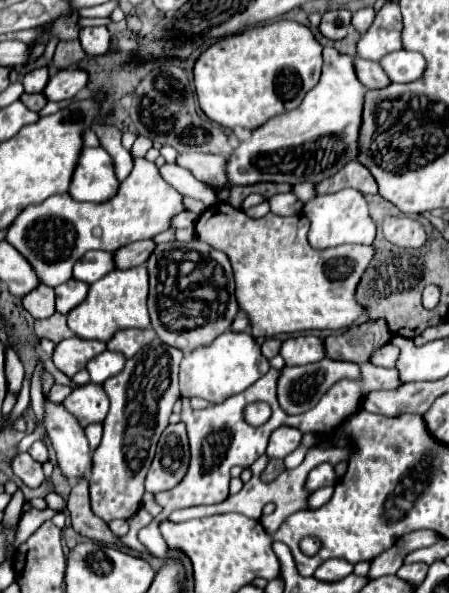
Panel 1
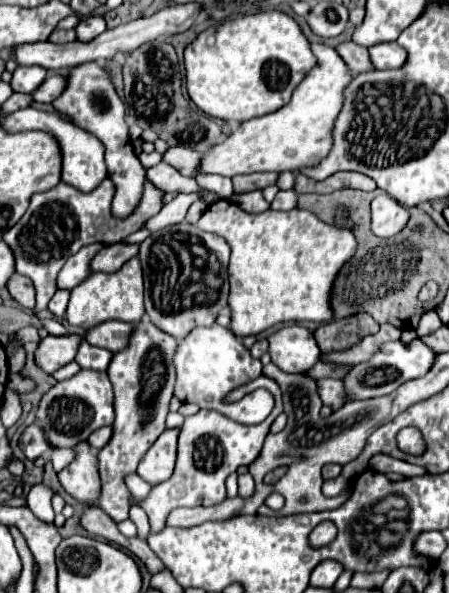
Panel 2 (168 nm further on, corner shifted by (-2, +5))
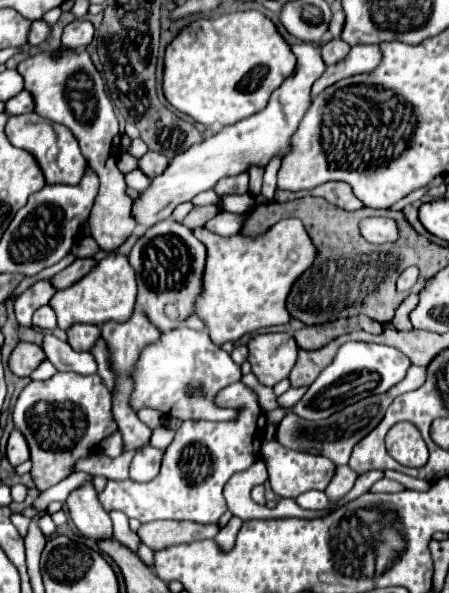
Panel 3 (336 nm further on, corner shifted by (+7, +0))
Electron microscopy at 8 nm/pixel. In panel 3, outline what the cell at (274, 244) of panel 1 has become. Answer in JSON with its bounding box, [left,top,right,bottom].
[192,218,318,344]

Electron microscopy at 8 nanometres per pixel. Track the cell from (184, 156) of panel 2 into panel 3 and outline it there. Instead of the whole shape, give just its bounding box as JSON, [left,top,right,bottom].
[140,152,168,178]

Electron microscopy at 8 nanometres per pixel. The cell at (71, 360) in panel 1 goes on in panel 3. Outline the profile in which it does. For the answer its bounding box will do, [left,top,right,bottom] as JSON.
[10,342,44,376]

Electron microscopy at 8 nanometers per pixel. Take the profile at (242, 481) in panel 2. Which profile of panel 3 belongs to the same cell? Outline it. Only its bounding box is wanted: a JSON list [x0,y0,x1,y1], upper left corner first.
[216,516,242,550]

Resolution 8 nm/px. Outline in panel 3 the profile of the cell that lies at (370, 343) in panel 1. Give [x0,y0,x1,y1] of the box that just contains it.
[294,314,384,350]

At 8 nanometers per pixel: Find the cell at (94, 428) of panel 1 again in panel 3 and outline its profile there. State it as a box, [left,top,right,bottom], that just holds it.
[100,432,122,458]

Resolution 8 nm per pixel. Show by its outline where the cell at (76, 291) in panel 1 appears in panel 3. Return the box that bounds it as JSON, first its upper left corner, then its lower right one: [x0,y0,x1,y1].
[32,304,56,330]

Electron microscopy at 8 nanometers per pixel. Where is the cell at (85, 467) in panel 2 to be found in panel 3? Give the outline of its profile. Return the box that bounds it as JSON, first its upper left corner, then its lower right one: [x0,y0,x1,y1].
[66,482,112,540]

